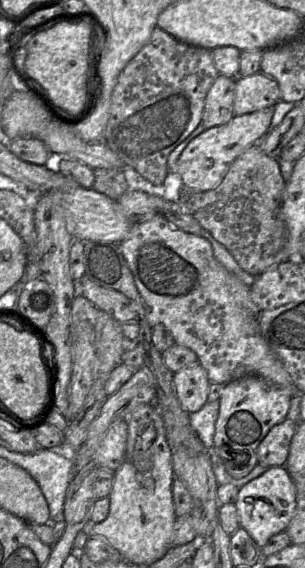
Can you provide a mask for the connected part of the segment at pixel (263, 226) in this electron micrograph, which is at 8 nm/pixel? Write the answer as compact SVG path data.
M256 143L232 162L225 177L214 189L195 191L183 185L178 203L230 252L241 269L256 277L278 264L278 253L287 242L287 229L280 214L285 188L286 181L280 171L278 160L265 154Z

